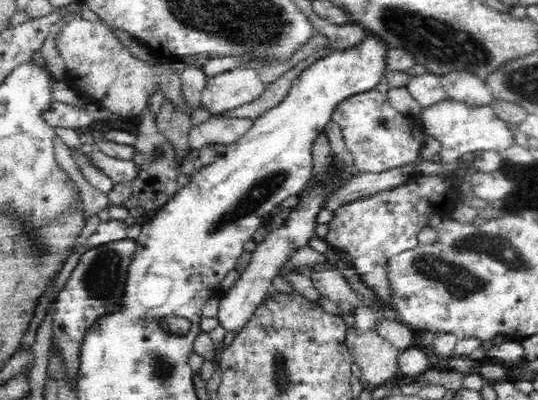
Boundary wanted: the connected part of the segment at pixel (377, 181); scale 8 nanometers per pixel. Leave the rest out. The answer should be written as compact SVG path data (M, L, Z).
M417 164L396 167L384 173L358 173L346 183L342 190L326 199L326 209L334 212L351 201L395 189L414 178L416 173L414 168Z

